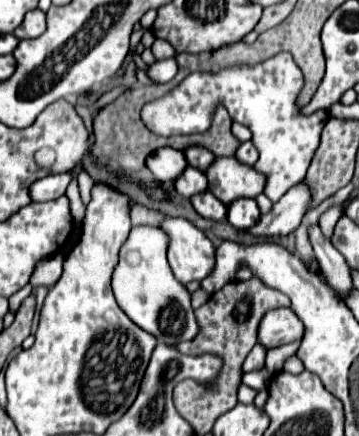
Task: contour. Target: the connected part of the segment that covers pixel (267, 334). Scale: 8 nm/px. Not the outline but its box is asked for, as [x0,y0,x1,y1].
[258,307,304,349]

